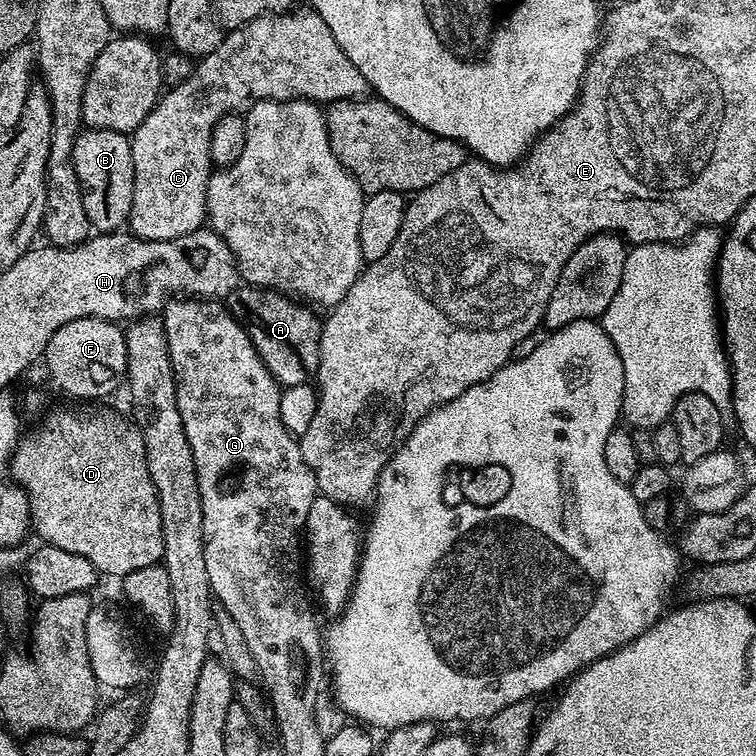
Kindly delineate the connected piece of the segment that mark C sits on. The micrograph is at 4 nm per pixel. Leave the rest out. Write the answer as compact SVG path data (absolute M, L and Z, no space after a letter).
M289 10L254 18L249 24L229 31L210 55L193 67L182 86L167 89L152 108L152 113L131 133L134 162L134 198L127 227L141 240L173 240L190 234L205 223L208 207L206 190L214 165L210 158L210 134L224 116L243 113L260 100L310 100L327 106L335 100L359 100L369 91L358 66L342 54L330 26L311 10Z

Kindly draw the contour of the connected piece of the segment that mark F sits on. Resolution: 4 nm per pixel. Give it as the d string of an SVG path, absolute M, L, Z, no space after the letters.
M78 318L74 322L66 322L62 330L54 330L48 348L43 354L48 360L48 372L52 380L68 396L77 396L80 402L100 402L103 396L108 396L116 387L125 383L128 374L128 359L126 358L126 340L124 328L119 323L98 318Z

